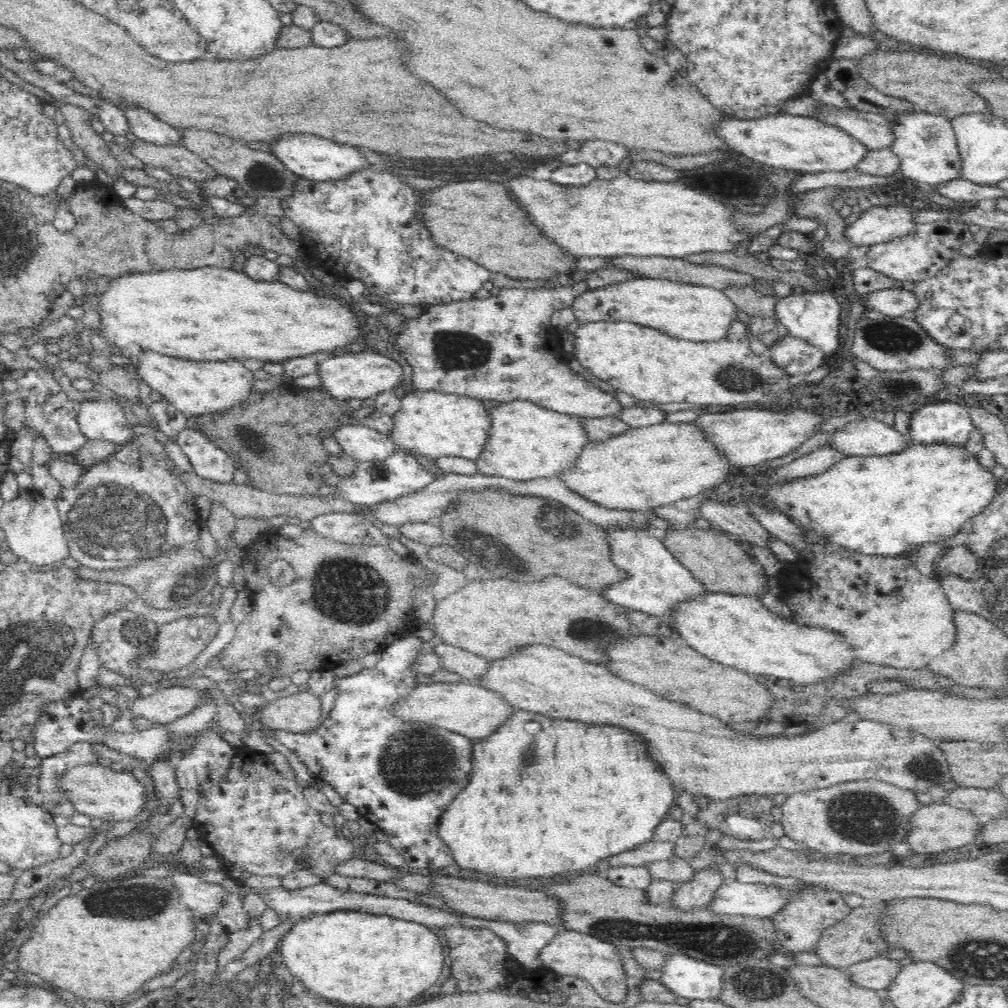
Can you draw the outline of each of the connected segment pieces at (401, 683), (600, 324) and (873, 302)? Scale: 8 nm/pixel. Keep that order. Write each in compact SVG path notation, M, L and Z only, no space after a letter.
M416 633L409 634L400 640L392 642L392 644L383 651L380 661L374 667L365 668L359 673L342 678L336 676L335 682L338 695L334 702L333 709L328 713L327 719L315 731L309 734L303 734L285 730L266 730L265 733L272 736L278 744L282 744L282 746L286 746L291 752L294 752L299 760L303 761L307 766L312 776L318 777L322 782L326 781L330 783L330 785L334 785L334 788L342 795L343 800L357 808L360 816L368 820L372 825L376 825L377 829L382 830L386 835L390 836L390 844L401 853L400 856L405 859L407 867L428 870L428 868L446 868L446 866L454 864L446 844L440 841L437 826L439 825L442 814L447 810L447 806L466 788L466 786L468 786L468 784L470 784L472 756L476 741L466 737L466 735L458 734L448 729L426 725L424 722L406 721L406 719L398 717L396 704L402 702L402 700L406 700L418 686L422 685L422 682L418 682L420 672L418 672L416 666L414 666L414 664L418 662L420 654L422 654L422 648L424 648L424 642L418 638L418 635Z
M604 320L581 323L574 332L574 358L597 379L606 381L614 388L626 392L639 401L655 404L690 403L693 406L742 405L744 403L763 403L780 407L791 406L789 390L790 377L771 360L769 355L756 355L750 347L746 325L738 320L729 331L727 338L719 342L691 342L671 338L670 335L649 326L635 322Z
M900 285L874 292L870 296L862 296L860 302L866 304L866 308L872 308L894 318L911 316L920 308L920 300L912 290L905 290Z

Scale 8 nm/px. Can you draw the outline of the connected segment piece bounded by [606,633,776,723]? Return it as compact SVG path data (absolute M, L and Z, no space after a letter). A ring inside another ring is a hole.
M639 633L630 642L610 646L608 654L610 664L606 668L620 678L642 684L644 688L674 702L698 708L704 714L714 714L724 722L765 721L776 704L776 697L770 688L758 682L754 676L710 660L676 639Z

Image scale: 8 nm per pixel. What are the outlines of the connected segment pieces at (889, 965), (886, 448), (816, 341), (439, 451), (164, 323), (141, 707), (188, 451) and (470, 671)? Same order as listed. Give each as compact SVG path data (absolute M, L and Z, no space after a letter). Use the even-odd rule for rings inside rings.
M877 957L852 967L842 968L842 970L866 988L884 990L898 978L902 968L904 968L904 962L898 962L892 958Z
M863 418L833 432L828 445L847 456L888 456L904 452L911 443L909 434L902 434L875 418Z
M795 290L788 298L776 300L777 322L788 329L791 336L801 339L803 342L820 350L825 355L833 355L840 346L840 302L832 296L831 292L803 292Z
M410 391L402 396L402 409L394 416L390 438L399 450L416 451L435 459L437 456L460 456L477 460L486 450L493 430L490 410L480 400L460 394L436 391Z
M202 267L198 269L170 269L170 270L157 270L146 272L128 272L128 274L122 274L120 278L116 278L114 282L110 282L107 286L106 292L101 292L95 296L95 301L98 302L98 314L101 318L100 324L102 324L102 330L92 331L92 334L102 336L108 346L119 348L120 351L125 351L130 348L132 344L138 344L140 346L140 352L151 351L166 356L172 356L182 358L188 361L195 362L227 362L230 360L241 361L244 359L254 359L266 362L282 362L289 360L290 358L297 358L306 356L306 354L314 354L314 352L334 352L337 349L344 348L344 344L350 344L356 336L362 336L358 334L360 328L358 328L358 322L356 318L352 318L352 312L342 306L340 302L343 302L339 298L322 298L318 300L314 296L314 291L310 290L308 294L302 294L299 290L290 288L287 284L282 282L260 282L253 278L250 278L245 272L238 272L230 268L220 267Z
M172 686L152 695L138 697L129 703L129 709L134 715L148 718L159 726L184 718L200 704L204 704L204 700L204 689Z
M184 428L174 440L189 458L195 474L218 483L232 483L235 463L200 431Z
M450 643L438 644L433 648L433 653L440 658L444 668L456 672L456 674L461 674L465 682L476 684L490 670L490 661L487 658L458 648Z

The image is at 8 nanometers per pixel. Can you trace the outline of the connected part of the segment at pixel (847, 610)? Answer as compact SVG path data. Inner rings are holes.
M814 542L814 546L812 546L812 550L810 550L808 556L801 556L799 550L795 550L793 546L791 548L798 554L796 563L784 565L784 574L774 580L776 593L786 602L792 611L791 618L795 623L830 628L838 631L838 633L842 633L846 637L846 641L854 647L854 651L856 651L860 661L864 663L876 663L882 666L893 666L901 670L927 668L927 665L934 658L938 658L940 654L944 654L946 650L950 650L958 642L958 627L956 626L954 616L955 610L948 598L946 598L945 590L942 590L942 585L936 579L920 574L920 571L913 564L908 564L909 559L906 558L906 555L887 557L860 554L843 549L841 546L834 545L831 542Z

